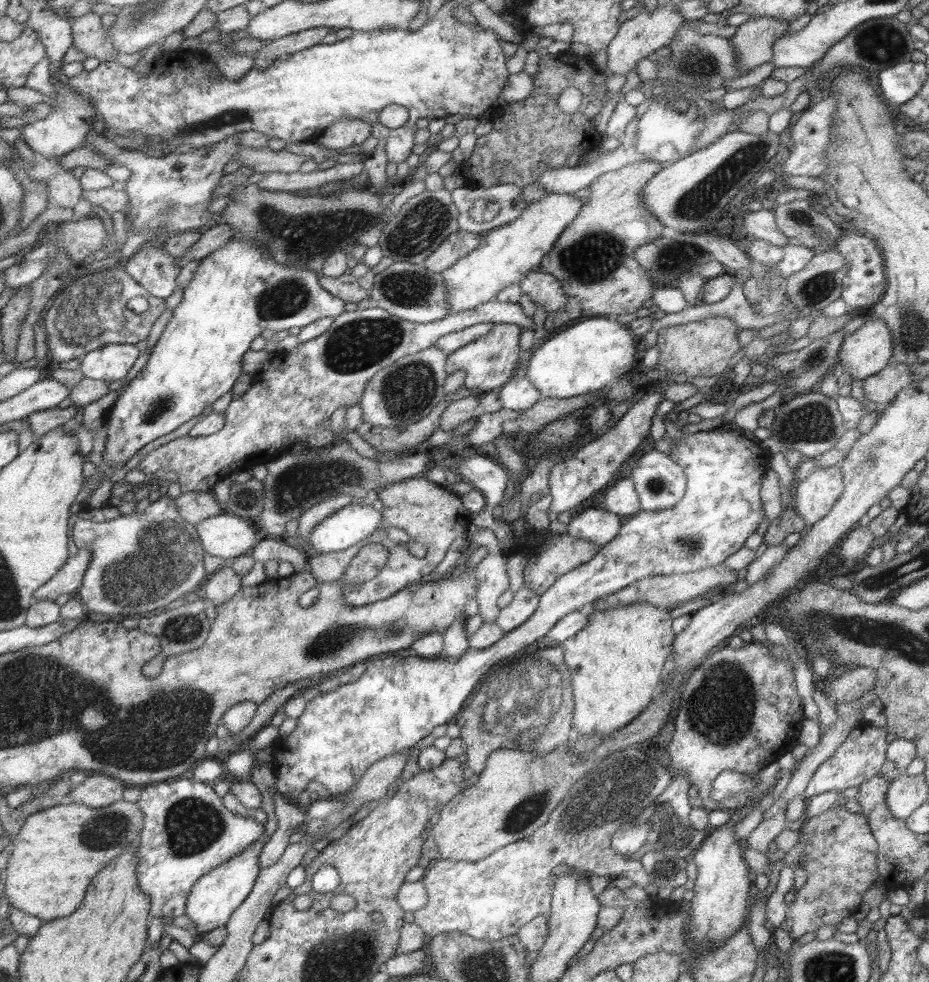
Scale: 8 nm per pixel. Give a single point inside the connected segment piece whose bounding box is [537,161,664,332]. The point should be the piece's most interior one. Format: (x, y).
(592, 259)

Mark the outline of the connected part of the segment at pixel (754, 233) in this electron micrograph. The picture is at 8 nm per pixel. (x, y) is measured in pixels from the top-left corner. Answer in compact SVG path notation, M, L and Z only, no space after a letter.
M757 210L757 212L746 211L743 216L743 227L749 239L759 239L769 242L771 246L785 246L787 235L777 229L773 211Z

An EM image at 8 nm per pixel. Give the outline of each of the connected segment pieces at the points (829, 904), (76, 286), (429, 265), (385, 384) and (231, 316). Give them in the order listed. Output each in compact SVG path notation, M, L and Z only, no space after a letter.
M835 804L825 812L804 820L798 833L805 838L805 842L803 842L797 863L803 865L808 878L800 888L794 890L795 900L787 906L785 920L780 924L781 930L785 930L791 939L797 939L807 932L815 932L817 928L825 924L836 926L843 918L852 916L863 902L862 896L865 890L879 876L877 864L875 864L876 840L869 828L867 817L863 813L851 813L845 809L844 805Z
M105 270L83 276L55 296L43 316L43 330L54 362L80 359L90 350L112 344L135 344L147 338L154 320L165 310L165 301L150 297L124 270Z
M458 229L449 234L439 243L439 246L425 258L423 265L425 269L439 274L441 271L449 268L454 262L463 258L471 252L483 235L479 233L469 233Z
M433 345L379 369L365 385L358 402L362 421L369 422L372 426L397 428L425 418L433 406L443 398L443 383L448 375L445 372L445 361L446 354Z
M232 239L225 242L201 259L193 277L184 285L183 297L172 309L171 319L150 350L146 365L125 388L121 388L121 394L117 394L117 400L107 412L101 466L113 469L123 466L142 446L174 431L197 416L205 406L231 392L237 376L242 373L241 356L249 350L249 342L261 335L263 330L287 330L293 326L301 328L323 317L335 318L344 311L345 303L321 288L316 273L311 269L276 263L265 247L255 241Z

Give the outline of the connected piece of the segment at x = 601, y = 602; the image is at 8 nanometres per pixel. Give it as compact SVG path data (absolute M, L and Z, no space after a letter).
M721 565L705 567L683 576L674 575L666 577L663 575L655 575L636 580L630 585L619 589L616 593L611 593L610 595L599 599L597 602L591 604L589 609L596 611L603 610L607 606L627 606L627 604L633 604L633 602L636 601L642 601L657 607L661 606L662 608L667 605L670 607L676 607L685 602L689 602L689 600L695 599L710 587L735 583L738 575L737 572L731 571L731 569L725 570Z

